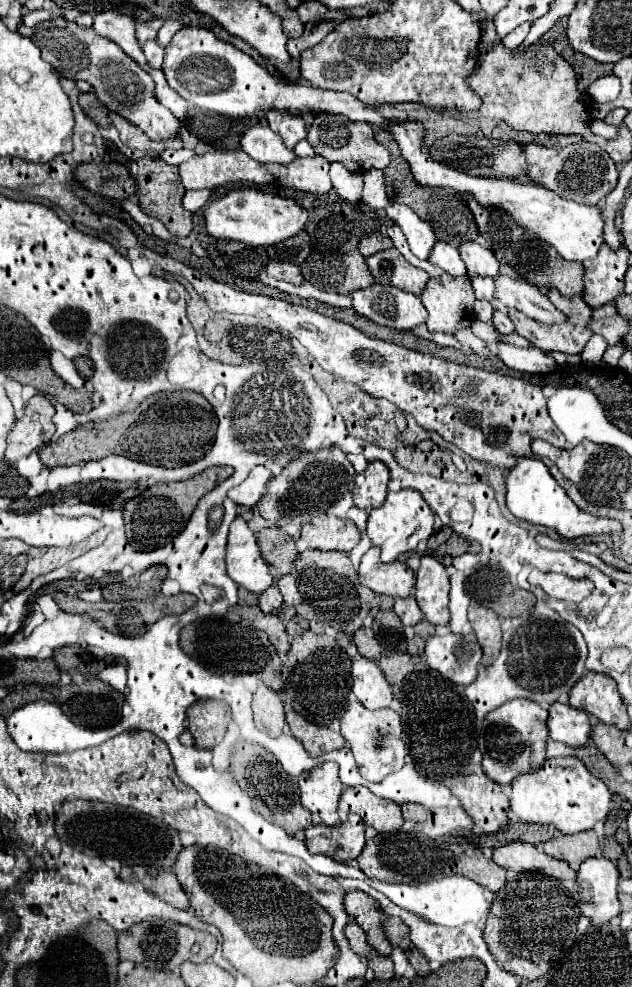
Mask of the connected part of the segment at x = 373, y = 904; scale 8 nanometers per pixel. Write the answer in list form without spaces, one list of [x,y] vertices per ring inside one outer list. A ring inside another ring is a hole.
[[[352,890],[346,894],[344,898],[344,906],[348,916],[360,924],[364,928],[364,932],[368,934],[368,942],[382,954],[382,956],[390,956],[392,952],[392,944],[388,942],[384,930],[382,930],[382,918],[384,912],[380,908],[380,904],[366,892],[362,890]]]

